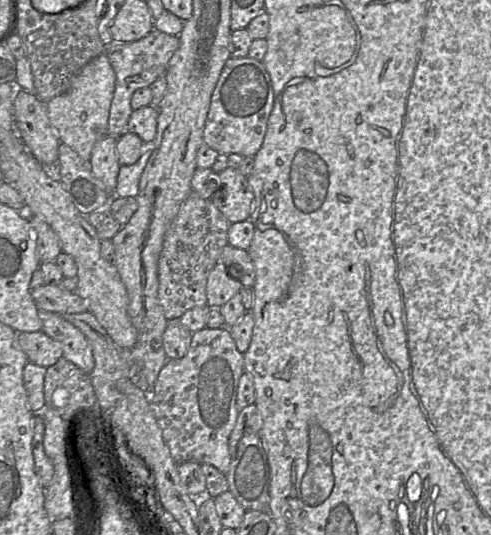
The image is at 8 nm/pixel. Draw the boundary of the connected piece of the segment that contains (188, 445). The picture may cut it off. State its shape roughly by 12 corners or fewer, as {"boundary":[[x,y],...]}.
{"boundary":[[228,327],[192,335],[150,393],[177,464],[229,471],[244,373]]}

